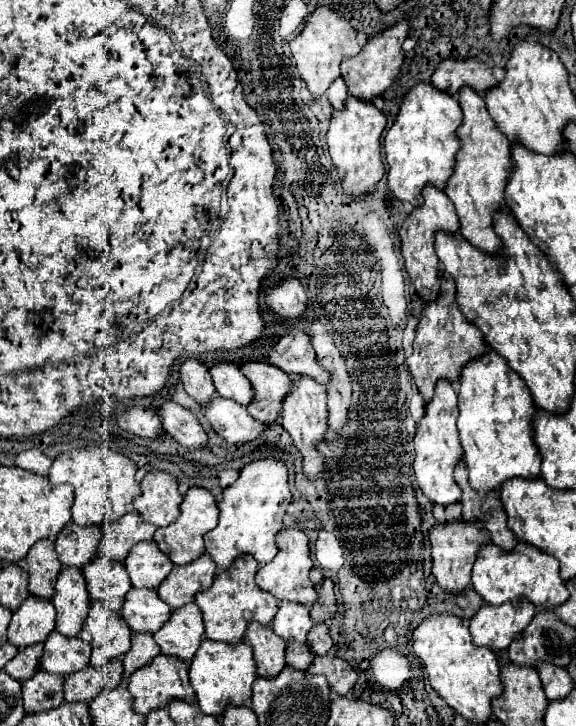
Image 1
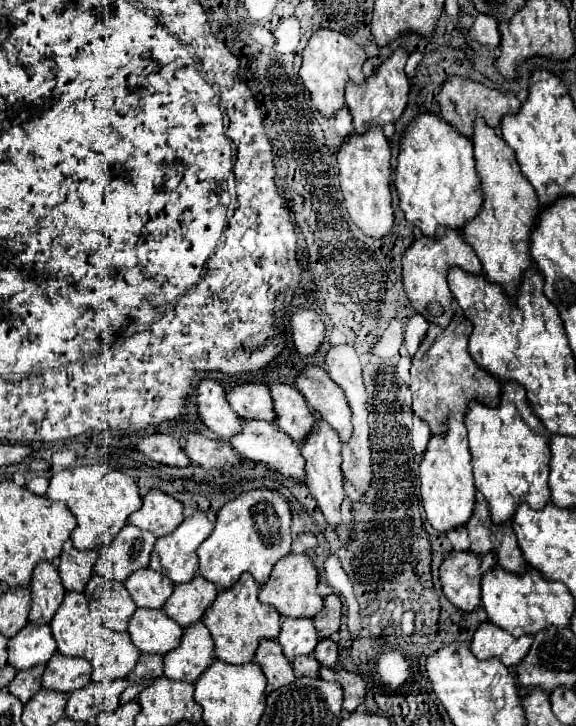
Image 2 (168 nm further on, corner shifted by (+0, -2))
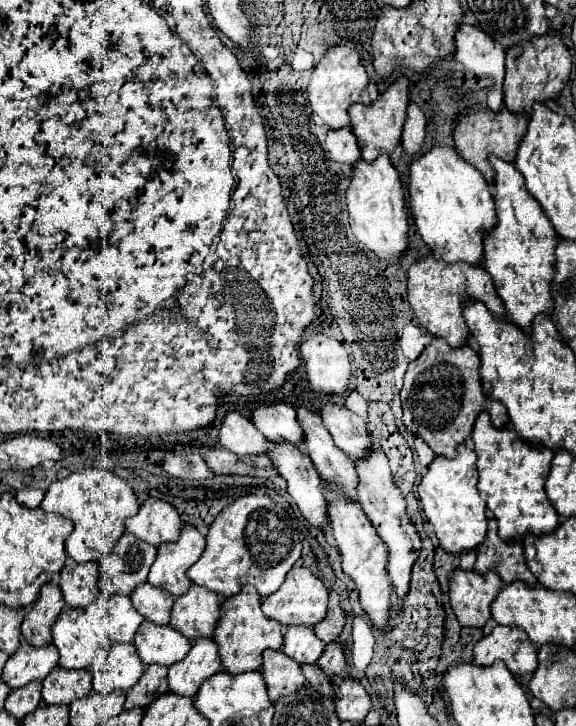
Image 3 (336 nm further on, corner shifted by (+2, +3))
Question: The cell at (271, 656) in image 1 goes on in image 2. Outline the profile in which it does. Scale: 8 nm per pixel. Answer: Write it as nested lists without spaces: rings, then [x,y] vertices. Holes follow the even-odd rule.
[[[266,638],[260,640],[258,650],[256,650],[256,662],[268,680],[266,692],[286,686],[286,684],[294,682],[294,678],[296,678],[290,662],[284,658],[280,644],[276,640],[266,640]]]

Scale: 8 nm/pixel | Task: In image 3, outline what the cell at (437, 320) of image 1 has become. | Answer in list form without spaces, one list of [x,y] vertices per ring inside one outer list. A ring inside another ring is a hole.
[[[432,339],[422,355],[408,365],[404,387],[400,391],[404,425],[412,435],[422,437],[436,455],[454,459],[458,445],[470,439],[474,421],[480,413],[488,413],[492,425],[498,429],[508,425],[506,407],[498,401],[490,401],[484,397],[478,367],[480,359],[470,349],[470,345],[452,349],[442,339]]]

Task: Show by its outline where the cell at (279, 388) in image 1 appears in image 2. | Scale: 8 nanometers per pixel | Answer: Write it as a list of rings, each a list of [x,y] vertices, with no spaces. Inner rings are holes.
[[[268,384],[274,402],[274,426],[286,432],[292,440],[302,442],[314,424],[314,414],[304,396],[288,384]]]

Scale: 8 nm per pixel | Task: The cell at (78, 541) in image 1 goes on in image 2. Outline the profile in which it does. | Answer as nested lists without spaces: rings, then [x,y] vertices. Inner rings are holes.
[[[68,540],[62,554],[58,556],[58,572],[66,590],[84,590],[88,578],[94,572],[94,564],[100,550],[78,550]]]

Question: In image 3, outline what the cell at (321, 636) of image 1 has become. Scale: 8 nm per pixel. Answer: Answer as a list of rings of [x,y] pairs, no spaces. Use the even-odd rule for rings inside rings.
[[[338,643],[326,645],[322,657],[318,659],[318,667],[328,675],[328,677],[348,677],[348,661]]]

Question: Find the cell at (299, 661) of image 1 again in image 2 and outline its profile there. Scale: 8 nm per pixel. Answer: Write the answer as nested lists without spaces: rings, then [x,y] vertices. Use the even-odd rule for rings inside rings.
[[[312,654],[306,656],[296,656],[292,660],[292,668],[296,676],[310,676],[310,678],[318,678],[318,668],[320,664],[316,662],[316,658]]]

